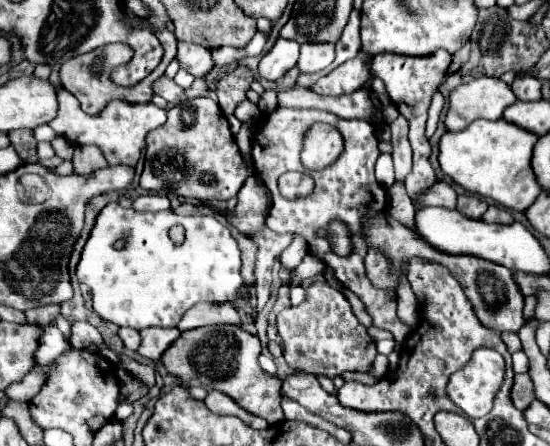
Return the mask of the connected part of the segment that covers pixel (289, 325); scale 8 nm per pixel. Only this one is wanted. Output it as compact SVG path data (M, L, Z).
M314 282L308 288L308 300L304 304L282 310L276 318L276 328L282 338L284 360L290 368L306 374L336 378L344 372L370 372L376 358L374 340L352 314L344 294L332 288L328 282Z

